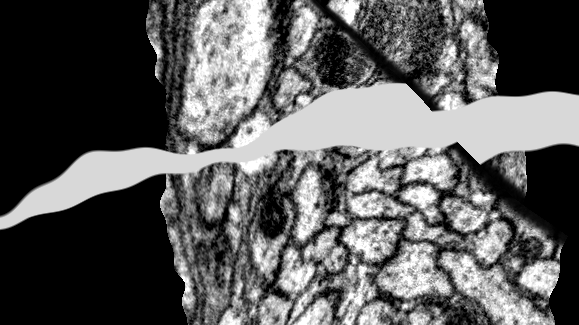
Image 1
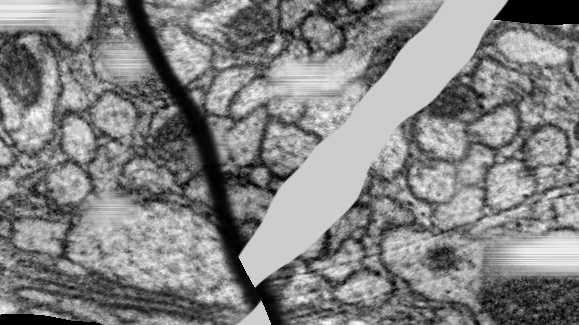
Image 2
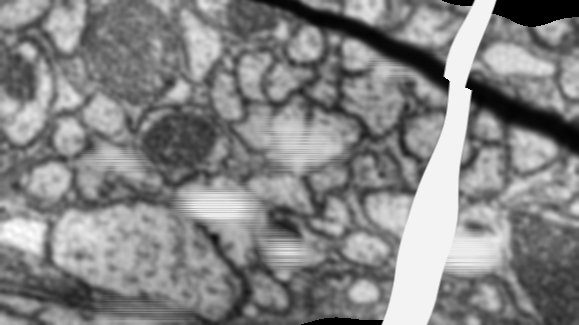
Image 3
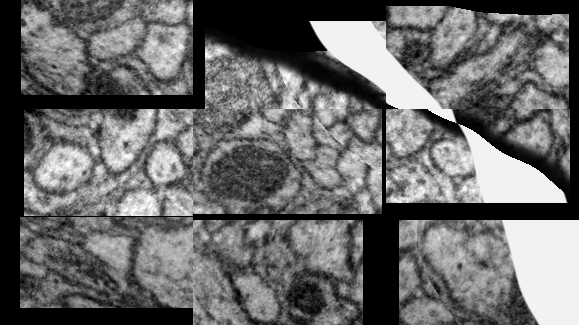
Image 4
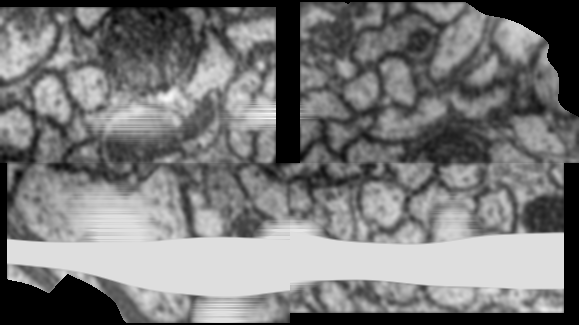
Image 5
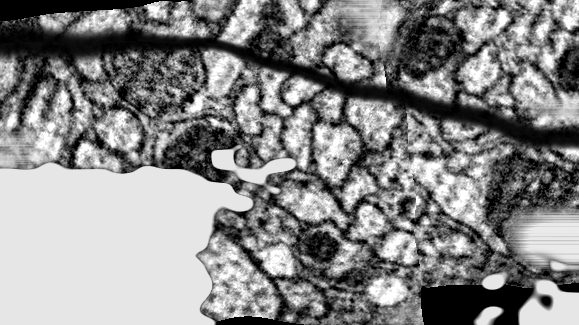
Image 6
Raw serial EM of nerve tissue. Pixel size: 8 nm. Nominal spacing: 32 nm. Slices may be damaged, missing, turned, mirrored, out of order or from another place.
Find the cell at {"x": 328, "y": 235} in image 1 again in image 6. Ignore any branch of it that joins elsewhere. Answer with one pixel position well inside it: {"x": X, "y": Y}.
{"x": 359, "y": 184}

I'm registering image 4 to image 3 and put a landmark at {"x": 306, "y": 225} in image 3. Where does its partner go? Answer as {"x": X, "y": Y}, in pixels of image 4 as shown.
{"x": 330, "y": 289}

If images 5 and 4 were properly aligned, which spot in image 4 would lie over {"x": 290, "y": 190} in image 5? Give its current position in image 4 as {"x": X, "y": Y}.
{"x": 406, "y": 225}

